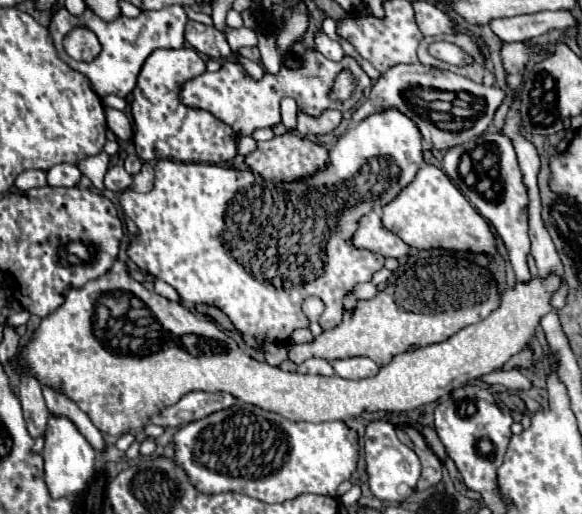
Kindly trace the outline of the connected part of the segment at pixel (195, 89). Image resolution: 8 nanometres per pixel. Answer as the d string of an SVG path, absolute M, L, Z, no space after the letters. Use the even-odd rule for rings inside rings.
M305 51L305 53L301 53L301 61L303 61L301 69L281 67L281 71L277 75L265 73L265 77L261 81L251 79L249 73L241 67L241 63L225 61L221 71L203 73L203 75L195 77L193 81L187 81L181 91L181 97L183 97L183 103L187 103L189 107L205 109L205 111L213 113L215 117L219 117L221 121L225 121L227 125L231 125L231 129L237 135L251 135L259 127L273 127L273 125L281 123L279 121L279 101L285 95L293 97L297 101L299 109L305 109L305 113L313 113L317 117L317 113L323 113L325 109L339 109L339 111L353 109L355 103L359 101L359 97L363 95L363 91L367 87L371 87L371 79L351 57L343 57L343 61L335 63L335 61L321 57L319 51ZM341 71L349 71L351 77L355 79L357 89L361 89L361 91L353 91L353 95L347 101L333 101L329 97L329 93L335 83L335 77Z

